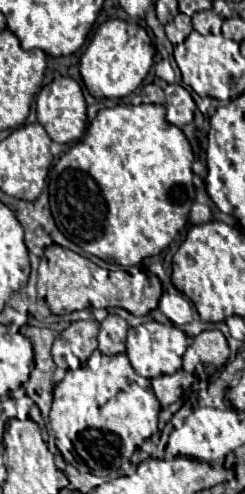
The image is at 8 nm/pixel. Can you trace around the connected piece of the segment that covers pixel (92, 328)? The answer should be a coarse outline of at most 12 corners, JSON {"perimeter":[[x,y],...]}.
{"perimeter":[[96,320],[72,322],[52,344],[56,366],[68,354],[86,364],[98,348]]}

